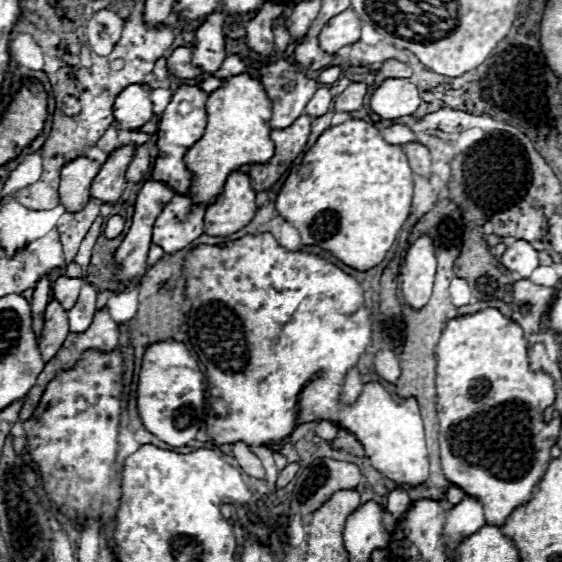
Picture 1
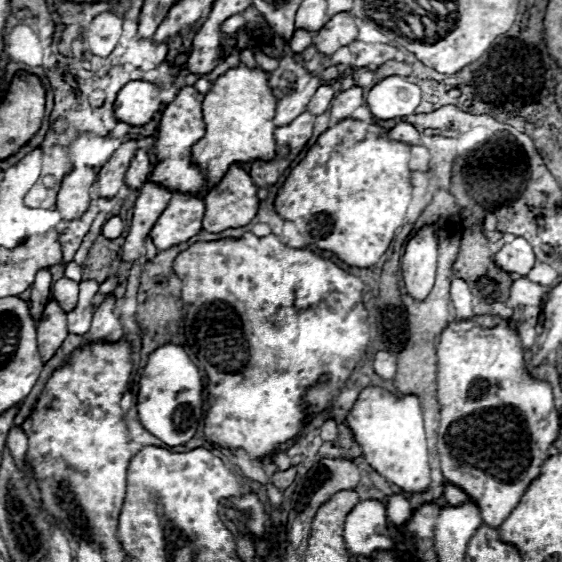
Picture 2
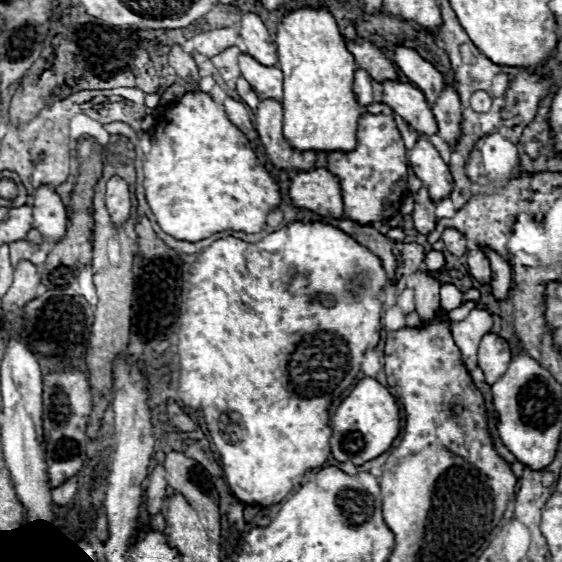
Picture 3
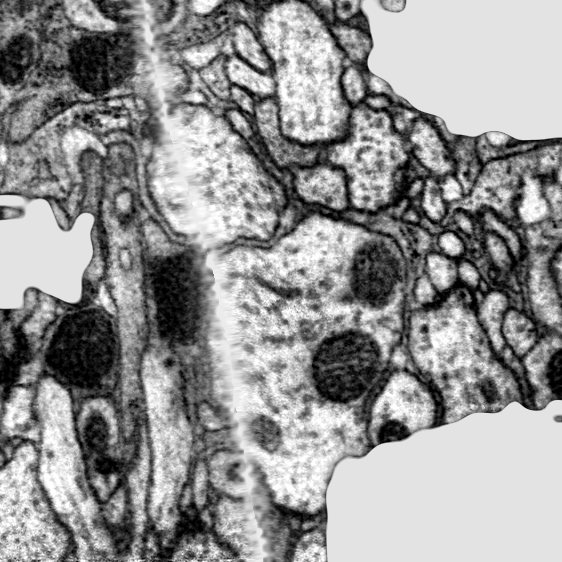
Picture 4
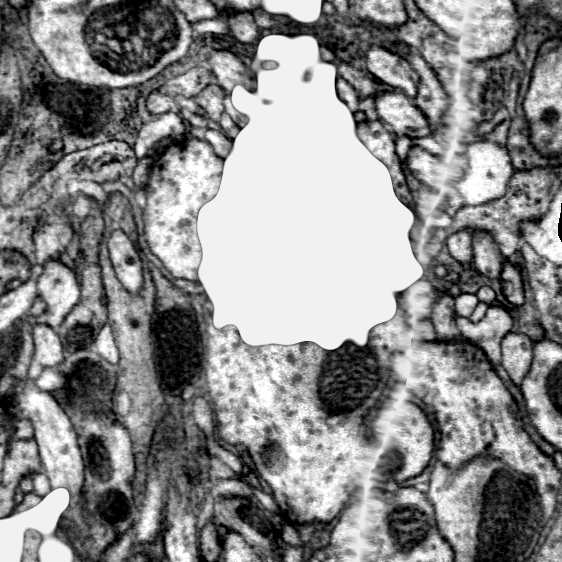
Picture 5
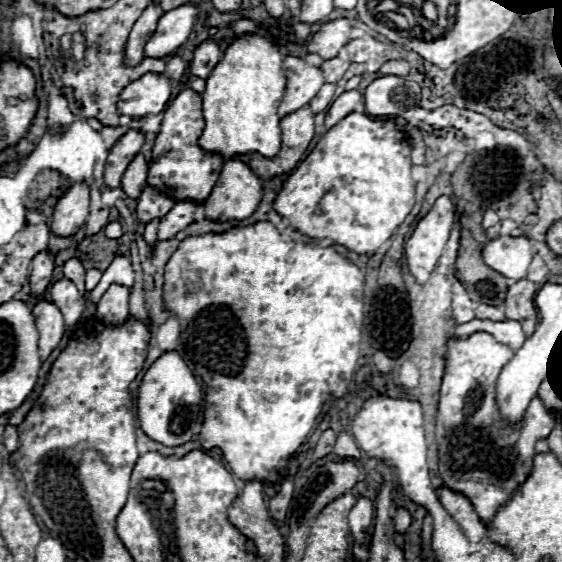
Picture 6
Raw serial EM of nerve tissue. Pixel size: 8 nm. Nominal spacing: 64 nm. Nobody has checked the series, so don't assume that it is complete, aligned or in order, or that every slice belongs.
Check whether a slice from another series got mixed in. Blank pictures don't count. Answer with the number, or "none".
none

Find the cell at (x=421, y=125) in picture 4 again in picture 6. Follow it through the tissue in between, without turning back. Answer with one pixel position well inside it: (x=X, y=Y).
(x=129, y=146)

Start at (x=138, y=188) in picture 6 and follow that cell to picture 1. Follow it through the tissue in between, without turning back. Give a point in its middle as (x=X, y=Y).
(x=140, y=166)

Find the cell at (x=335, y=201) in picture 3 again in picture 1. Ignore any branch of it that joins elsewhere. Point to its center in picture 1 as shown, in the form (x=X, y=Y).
(x=237, y=208)

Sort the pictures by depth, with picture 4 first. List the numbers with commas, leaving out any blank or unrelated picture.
4, 3, 5, 6, 2, 1

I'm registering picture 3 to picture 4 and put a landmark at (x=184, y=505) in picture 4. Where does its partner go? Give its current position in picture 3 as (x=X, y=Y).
(x=140, y=500)

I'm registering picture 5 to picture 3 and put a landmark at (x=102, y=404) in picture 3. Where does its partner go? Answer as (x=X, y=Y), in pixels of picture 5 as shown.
(x=143, y=457)

